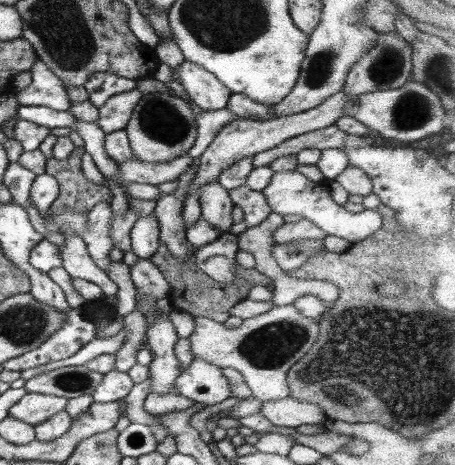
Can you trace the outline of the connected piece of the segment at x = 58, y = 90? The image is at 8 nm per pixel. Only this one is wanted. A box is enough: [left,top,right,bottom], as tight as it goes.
[17,58,71,112]

